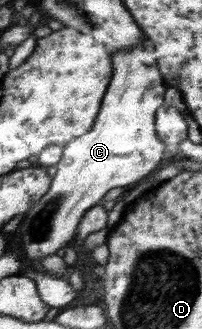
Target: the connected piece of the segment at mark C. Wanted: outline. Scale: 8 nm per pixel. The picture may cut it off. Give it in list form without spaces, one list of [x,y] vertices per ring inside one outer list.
[[[149,38],[141,40],[141,44],[130,49],[121,49],[112,53],[112,77],[109,88],[105,91],[103,102],[97,118],[89,132],[78,136],[64,144],[61,160],[56,164],[57,173],[53,176],[49,190],[45,196],[29,208],[19,226],[19,238],[23,246],[23,254],[32,262],[41,261],[44,256],[55,254],[59,249],[66,248],[75,236],[77,227],[85,212],[105,196],[112,188],[125,187],[138,183],[141,178],[151,174],[166,150],[157,136],[155,119],[157,110],[164,103],[164,92],[167,90],[159,70],[154,45]]]

